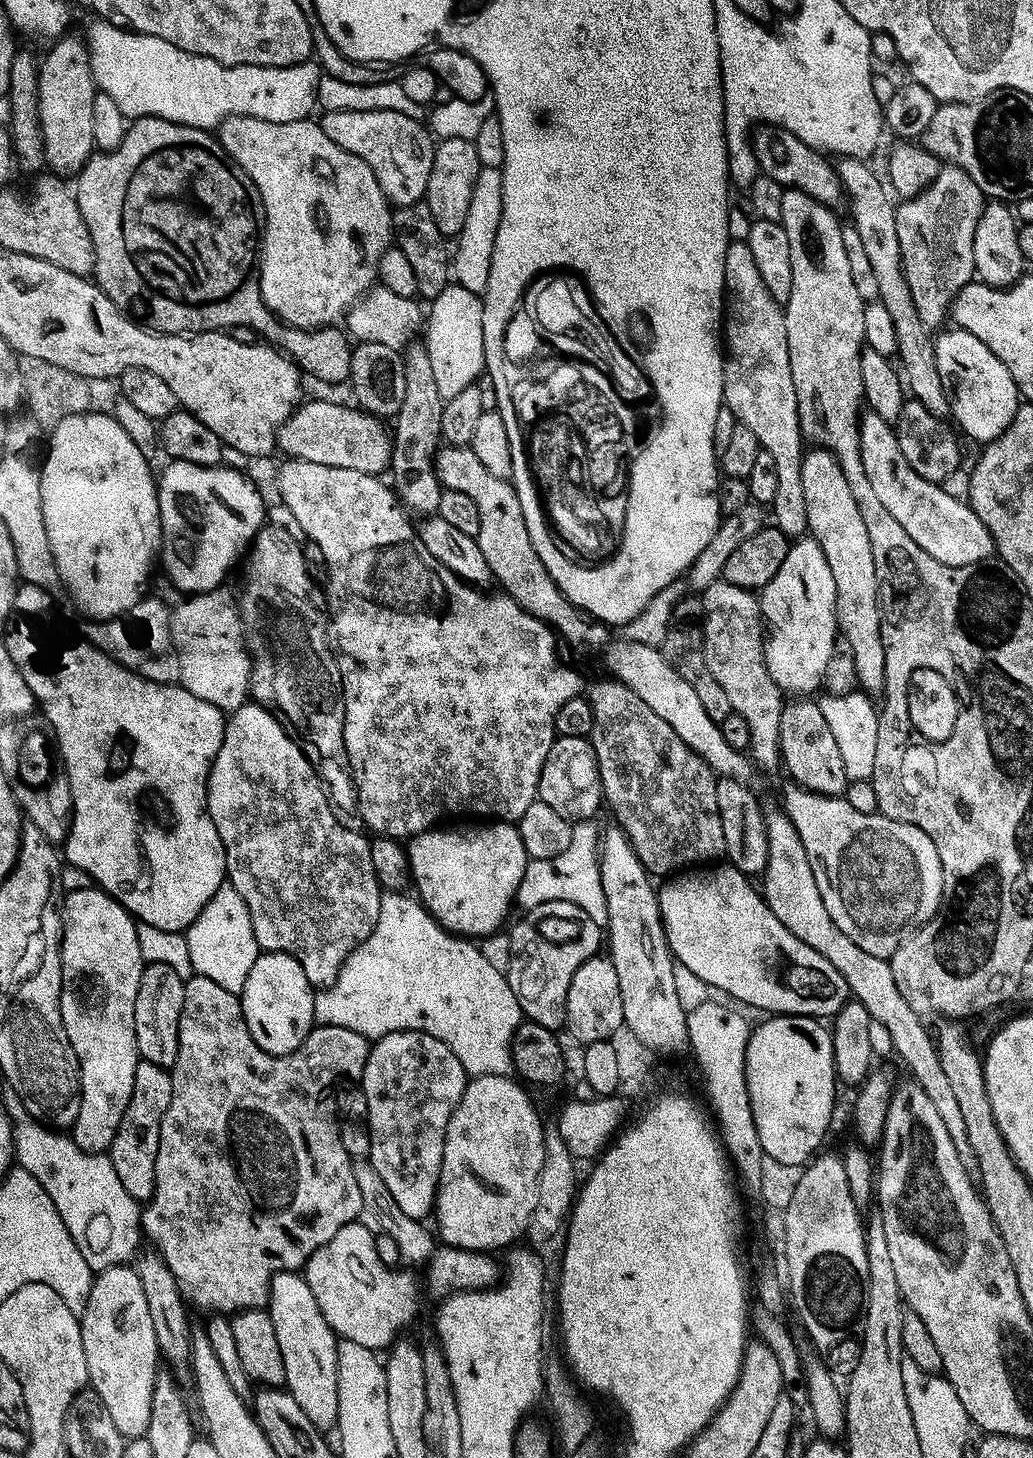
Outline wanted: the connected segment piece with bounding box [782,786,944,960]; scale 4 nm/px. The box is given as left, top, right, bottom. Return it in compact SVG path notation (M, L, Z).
M799 786L791 787L784 792L782 811L790 818L794 830L798 830L802 846L806 846L806 858L810 858L814 882L818 882L818 894L822 894L822 902L826 902L826 914L830 914L834 926L838 926L854 946L862 946L866 954L888 960L900 941L932 917L943 901L944 875L934 842L913 824L881 816L879 811L862 814L841 797L819 796Z

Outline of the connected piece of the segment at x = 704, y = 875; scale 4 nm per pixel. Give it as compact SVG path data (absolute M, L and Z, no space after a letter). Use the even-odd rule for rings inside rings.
M720 864L722 866L714 868L710 871L708 868L702 868L700 872L694 872L686 876L682 876L670 883L659 891L659 908L660 919L663 922L664 933L667 936L668 947L671 949L673 957L688 970L694 971L694 974L702 978L708 986L719 986L727 992L735 995L740 1000L761 1006L773 1013L773 1015L789 1015L789 1016L809 1016L812 1019L826 1020L836 1015L836 1012L848 1003L851 992L849 984L846 982L842 974L838 974L838 970L834 966L834 962L830 962L830 958L826 958L822 954L818 954L818 950L814 950L814 946L808 946L802 942L800 938L792 934L786 929L784 923L779 922L777 915L770 910L767 903L764 901L763 895L751 885L751 879L743 872L737 870L729 864Z

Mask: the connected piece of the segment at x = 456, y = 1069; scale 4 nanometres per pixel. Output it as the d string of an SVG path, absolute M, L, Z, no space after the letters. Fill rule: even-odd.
M391 1032L380 1037L368 1049L362 1077L364 1104L368 1107L368 1152L374 1170L382 1174L386 1190L394 1194L394 1202L410 1218L424 1220L433 1211L436 1187L442 1170L446 1126L464 1093L466 1073L462 1062L454 1058L454 1050L446 1042L438 1042L425 1032Z

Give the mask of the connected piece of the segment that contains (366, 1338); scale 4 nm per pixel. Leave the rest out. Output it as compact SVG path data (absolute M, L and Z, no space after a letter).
M353 1222L342 1226L326 1246L314 1250L314 1254L306 1261L302 1269L304 1280L310 1286L310 1294L314 1294L314 1302L318 1302L318 1310L322 1310L322 1318L332 1327L337 1337L350 1342L358 1342L358 1346L366 1346L373 1350L387 1349L396 1343L400 1332L416 1316L420 1304L416 1301L416 1280L408 1272L396 1272L395 1267L382 1262L376 1249L376 1236L362 1222Z

